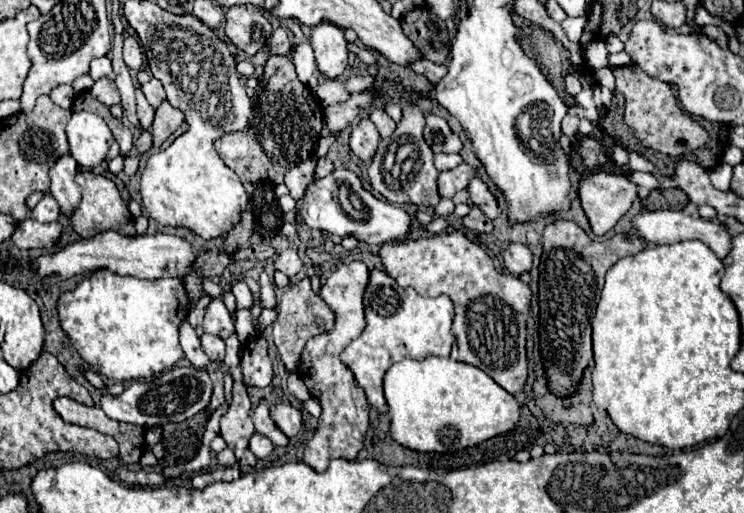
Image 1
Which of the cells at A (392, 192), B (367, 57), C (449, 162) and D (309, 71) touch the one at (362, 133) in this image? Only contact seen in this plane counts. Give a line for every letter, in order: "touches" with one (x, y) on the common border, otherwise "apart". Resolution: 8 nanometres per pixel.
A: touches (375, 151)
B: apart
C: apart
D: apart

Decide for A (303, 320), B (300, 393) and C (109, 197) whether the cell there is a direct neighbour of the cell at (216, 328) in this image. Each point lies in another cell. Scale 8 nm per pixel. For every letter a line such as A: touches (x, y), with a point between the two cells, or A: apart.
A: apart
B: apart
C: apart

